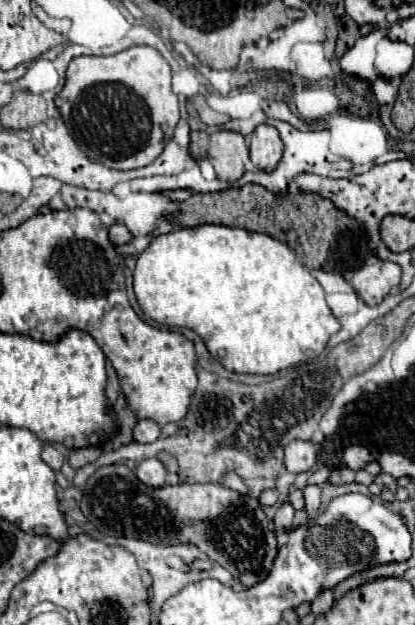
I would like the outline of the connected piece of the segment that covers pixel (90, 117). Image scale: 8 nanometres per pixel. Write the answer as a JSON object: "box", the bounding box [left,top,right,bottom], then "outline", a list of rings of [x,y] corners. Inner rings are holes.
{"box":[55,47,179,169],"outline":[[[129,47],[109,57],[75,57],[69,63],[67,81],[55,105],[75,141],[83,145],[83,153],[113,169],[137,169],[153,163],[173,137],[179,121],[179,103],[171,89],[171,67],[153,47]],[[131,89],[145,103],[131,103],[127,97]]]}

